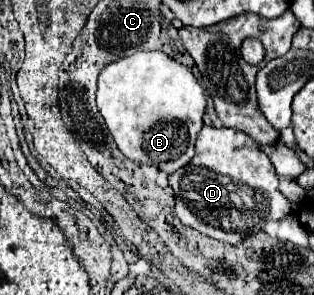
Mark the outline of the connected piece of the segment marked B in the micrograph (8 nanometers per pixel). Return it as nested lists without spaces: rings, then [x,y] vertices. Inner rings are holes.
[[[138,51],[130,57],[122,57],[110,65],[106,65],[98,77],[96,91],[98,109],[106,121],[110,135],[114,137],[116,147],[134,163],[154,165],[160,171],[172,175],[182,169],[194,157],[194,141],[196,133],[202,129],[202,115],[206,107],[204,91],[192,71],[168,57],[162,51]]]

